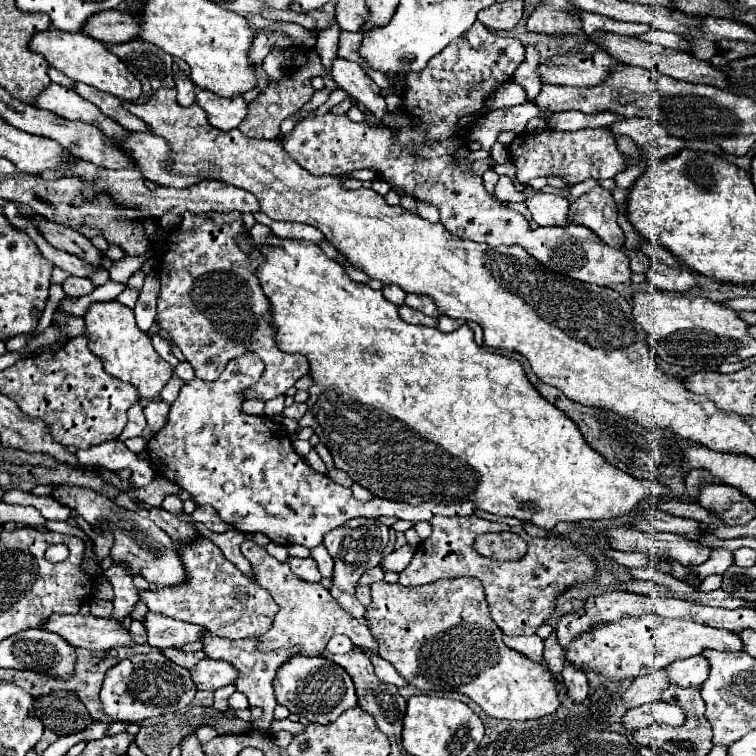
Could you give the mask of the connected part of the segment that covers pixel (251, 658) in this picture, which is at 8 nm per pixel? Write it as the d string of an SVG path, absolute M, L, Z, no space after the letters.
M202 634L202 650L206 652L208 658L224 660L238 670L238 678L234 682L236 690L242 692L248 698L250 706L260 706L264 710L264 714L252 724L252 728L268 734L270 724L272 724L272 714L274 714L274 708L276 708L276 698L274 698L274 688L272 688L274 674L276 674L278 666L282 666L290 656L298 654L298 648L262 652L262 650L258 650L258 640L226 640L226 638L218 638L214 634Z

